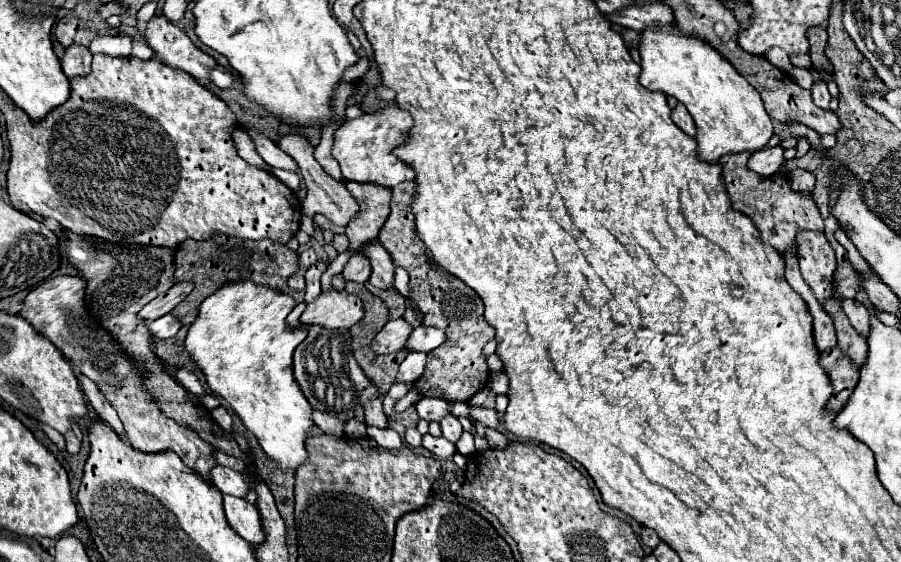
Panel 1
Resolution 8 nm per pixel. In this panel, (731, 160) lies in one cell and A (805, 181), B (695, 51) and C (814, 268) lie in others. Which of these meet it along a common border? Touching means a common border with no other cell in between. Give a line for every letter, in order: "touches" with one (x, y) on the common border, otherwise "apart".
A: touches (795, 190)
B: touches (733, 152)
C: touches (804, 229)

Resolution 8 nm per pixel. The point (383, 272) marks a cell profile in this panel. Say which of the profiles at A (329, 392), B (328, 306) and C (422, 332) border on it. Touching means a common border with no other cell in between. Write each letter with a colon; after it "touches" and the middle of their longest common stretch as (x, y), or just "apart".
A: apart
B: apart
C: apart

